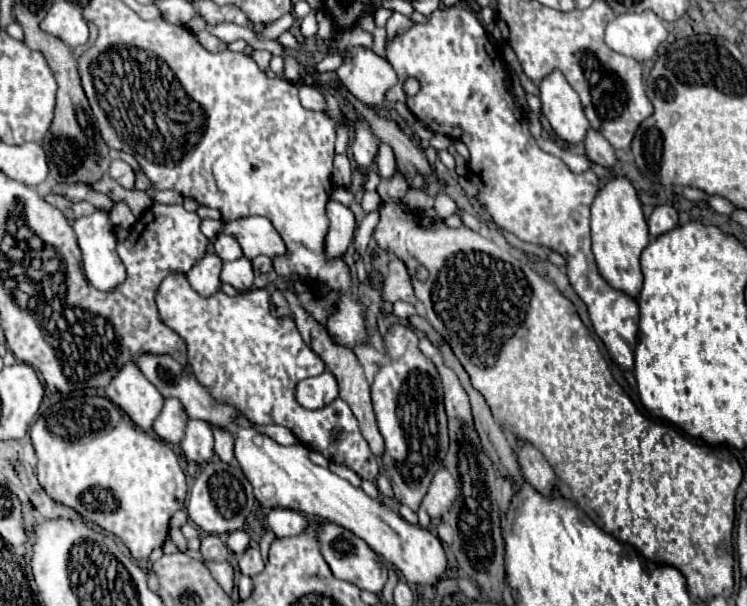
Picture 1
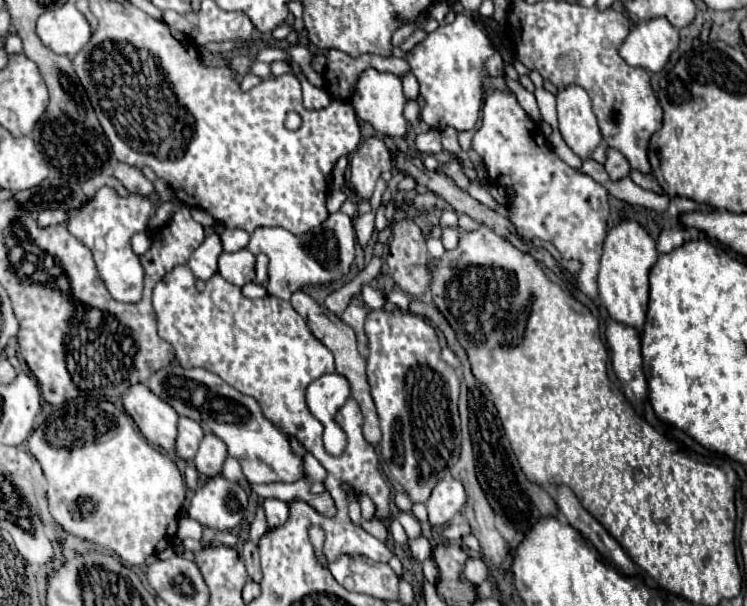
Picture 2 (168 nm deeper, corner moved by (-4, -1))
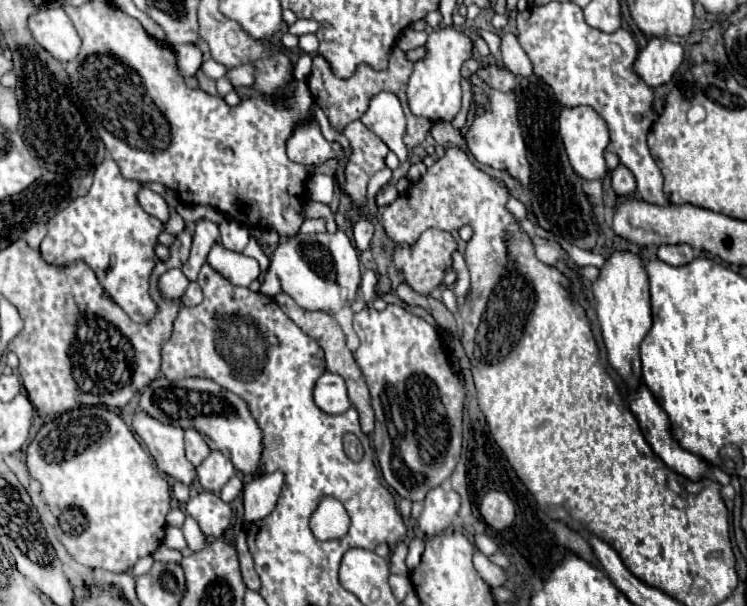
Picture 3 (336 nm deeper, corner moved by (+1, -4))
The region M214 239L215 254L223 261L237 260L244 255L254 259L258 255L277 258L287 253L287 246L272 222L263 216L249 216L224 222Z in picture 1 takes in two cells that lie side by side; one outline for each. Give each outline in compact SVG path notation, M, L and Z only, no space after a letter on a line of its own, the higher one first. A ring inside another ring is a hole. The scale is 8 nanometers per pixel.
M249 216L224 222L222 232L233 234L243 250L243 255L254 259L258 255L277 258L287 253L287 246L272 222L263 216Z
M221 231L214 239L213 244L216 249L215 254L218 254L223 261L237 260L243 255L238 239L233 234Z

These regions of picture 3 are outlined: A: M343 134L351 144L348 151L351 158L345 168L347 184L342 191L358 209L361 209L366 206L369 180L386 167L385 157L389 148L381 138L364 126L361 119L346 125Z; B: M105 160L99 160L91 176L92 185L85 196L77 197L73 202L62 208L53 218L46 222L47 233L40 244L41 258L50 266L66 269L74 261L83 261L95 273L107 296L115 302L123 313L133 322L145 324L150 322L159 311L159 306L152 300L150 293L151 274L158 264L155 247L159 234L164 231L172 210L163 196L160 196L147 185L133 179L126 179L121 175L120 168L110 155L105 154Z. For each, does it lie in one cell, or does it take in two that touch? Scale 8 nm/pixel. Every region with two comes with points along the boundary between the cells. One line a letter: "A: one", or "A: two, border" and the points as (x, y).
A: one
B: two, border (143, 184), (137, 192), (138, 203), (148, 213), (157, 217), (163, 223)

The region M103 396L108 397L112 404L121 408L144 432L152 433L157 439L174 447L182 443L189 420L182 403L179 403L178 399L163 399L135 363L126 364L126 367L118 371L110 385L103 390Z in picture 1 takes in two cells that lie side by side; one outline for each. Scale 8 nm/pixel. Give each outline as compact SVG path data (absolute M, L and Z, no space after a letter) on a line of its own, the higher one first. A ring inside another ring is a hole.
M135 363L126 364L103 390L108 397L144 432L152 433L154 421L163 410L165 399L139 371Z
M165 399L162 412L154 421L153 431L157 439L178 447L184 439L188 415L178 399Z

